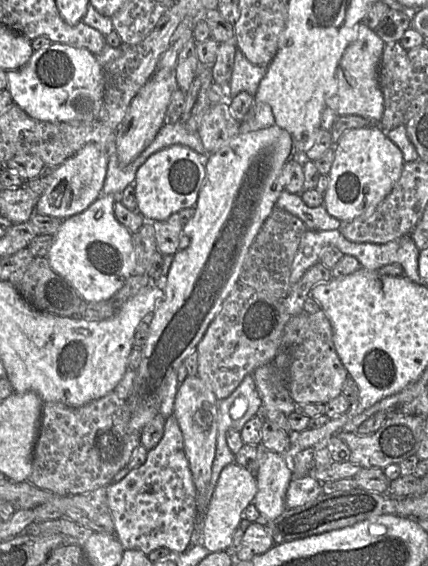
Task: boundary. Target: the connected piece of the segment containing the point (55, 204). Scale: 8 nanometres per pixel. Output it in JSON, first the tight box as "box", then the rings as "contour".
{"box":[36,143,109,219],"contour":[[[88,143],[72,157],[56,166],[50,183],[40,196],[36,212],[66,219],[86,210],[102,194],[109,153],[98,144]]]}

